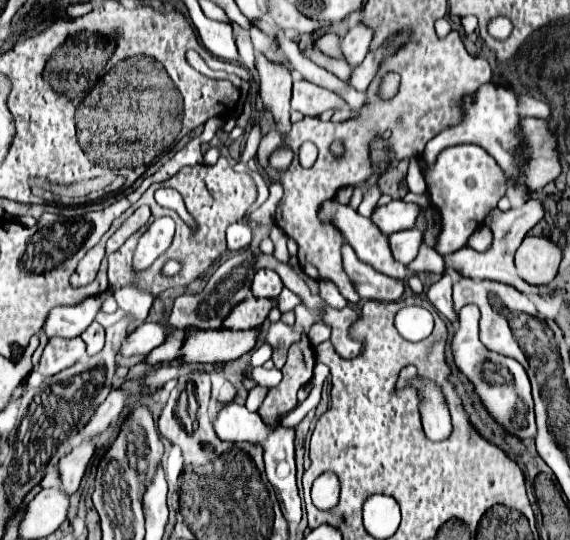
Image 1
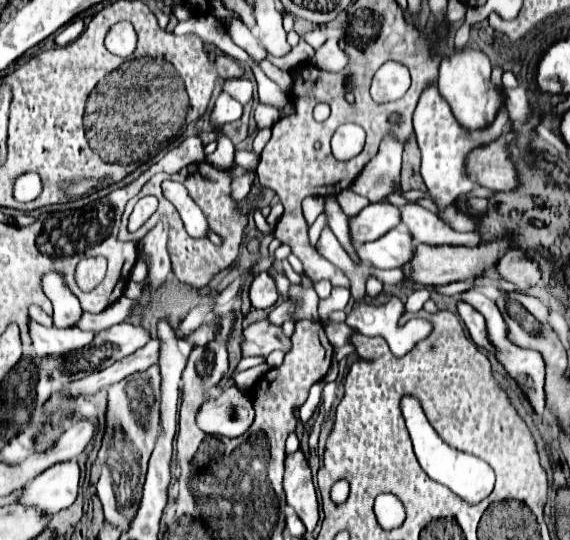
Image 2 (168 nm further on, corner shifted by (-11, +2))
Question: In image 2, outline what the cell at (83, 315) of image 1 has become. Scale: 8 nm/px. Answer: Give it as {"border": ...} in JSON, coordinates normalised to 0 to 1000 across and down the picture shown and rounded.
{"border":[[[84,502],[74,509],[74,539],[81,543],[81,550],[91,557],[95,565],[95,602],[98,606],[126,606],[140,583],[144,583],[144,569],[137,550],[119,535],[112,509],[98,506],[98,502]]]}

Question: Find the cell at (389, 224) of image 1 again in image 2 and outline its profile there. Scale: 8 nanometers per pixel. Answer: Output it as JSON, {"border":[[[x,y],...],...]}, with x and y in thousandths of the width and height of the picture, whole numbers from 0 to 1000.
{"border":[[[649,376],[642,380],[628,398],[614,402],[614,435],[618,454],[635,454],[642,446],[656,446],[670,435],[677,435],[684,424],[691,424],[702,413],[702,391],[698,383],[684,376]]]}

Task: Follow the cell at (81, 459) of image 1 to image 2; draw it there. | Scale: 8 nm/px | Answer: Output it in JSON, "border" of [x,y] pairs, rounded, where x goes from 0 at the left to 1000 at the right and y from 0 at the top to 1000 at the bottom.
{"border":[[[133,854],[102,857],[70,876],[49,902],[42,902],[28,935],[60,939],[84,957],[98,954],[133,928],[137,891],[140,869]]]}

